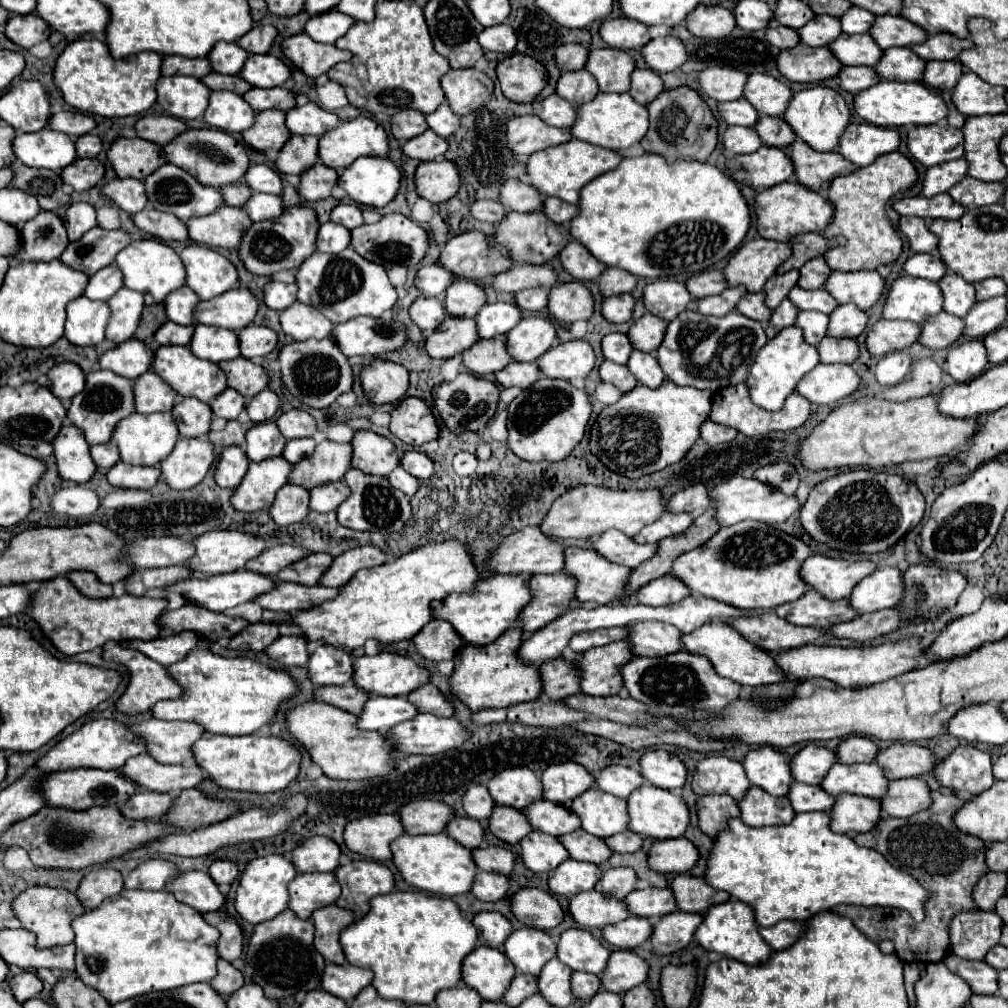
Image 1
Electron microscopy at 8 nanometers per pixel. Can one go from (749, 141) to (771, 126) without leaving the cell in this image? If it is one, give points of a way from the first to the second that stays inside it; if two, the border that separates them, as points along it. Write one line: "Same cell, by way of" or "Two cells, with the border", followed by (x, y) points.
Two cells, with the border (753, 127), (753, 129), (756, 131), (756, 134), (761, 138), (762, 145)

